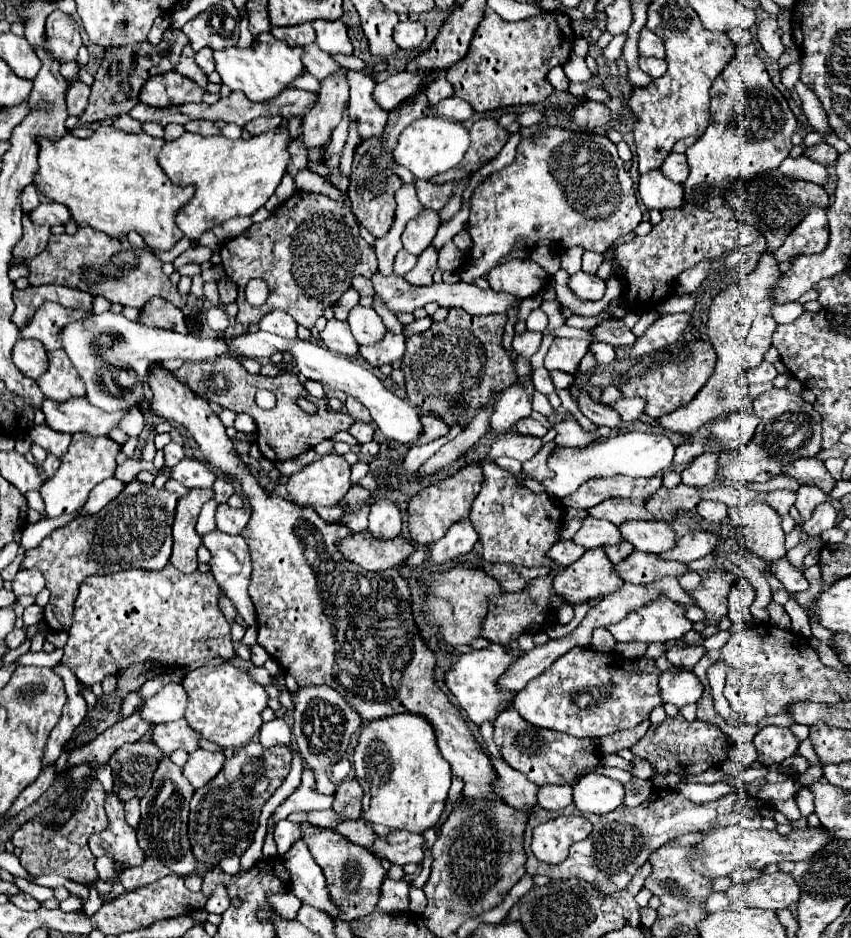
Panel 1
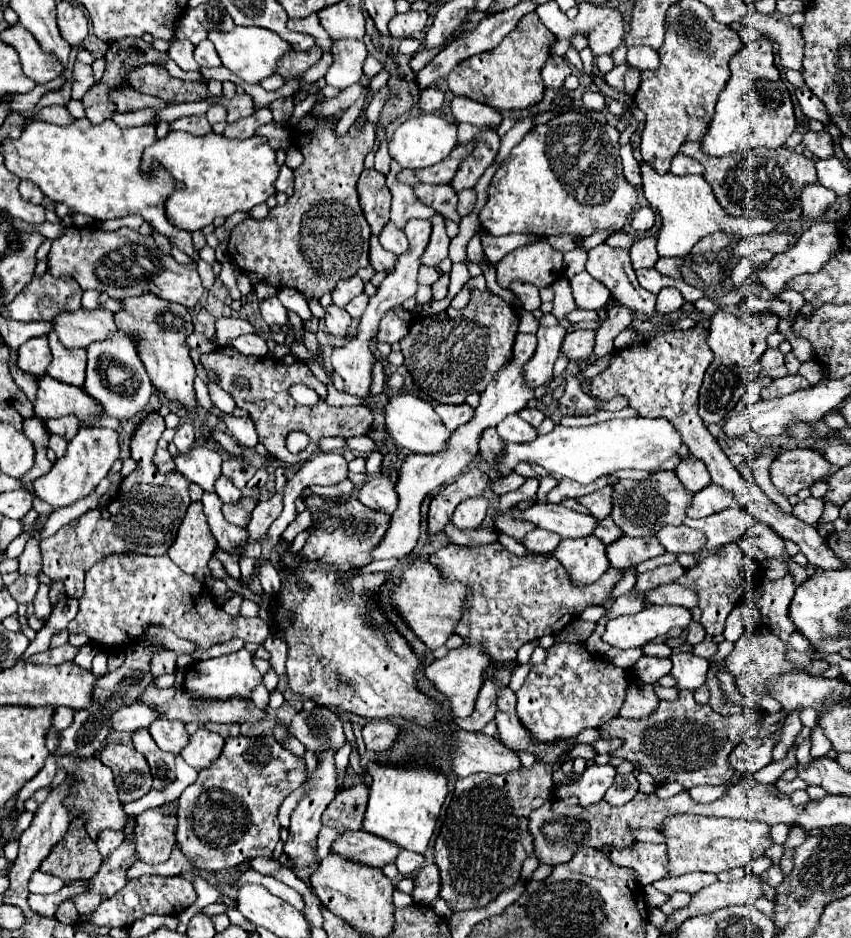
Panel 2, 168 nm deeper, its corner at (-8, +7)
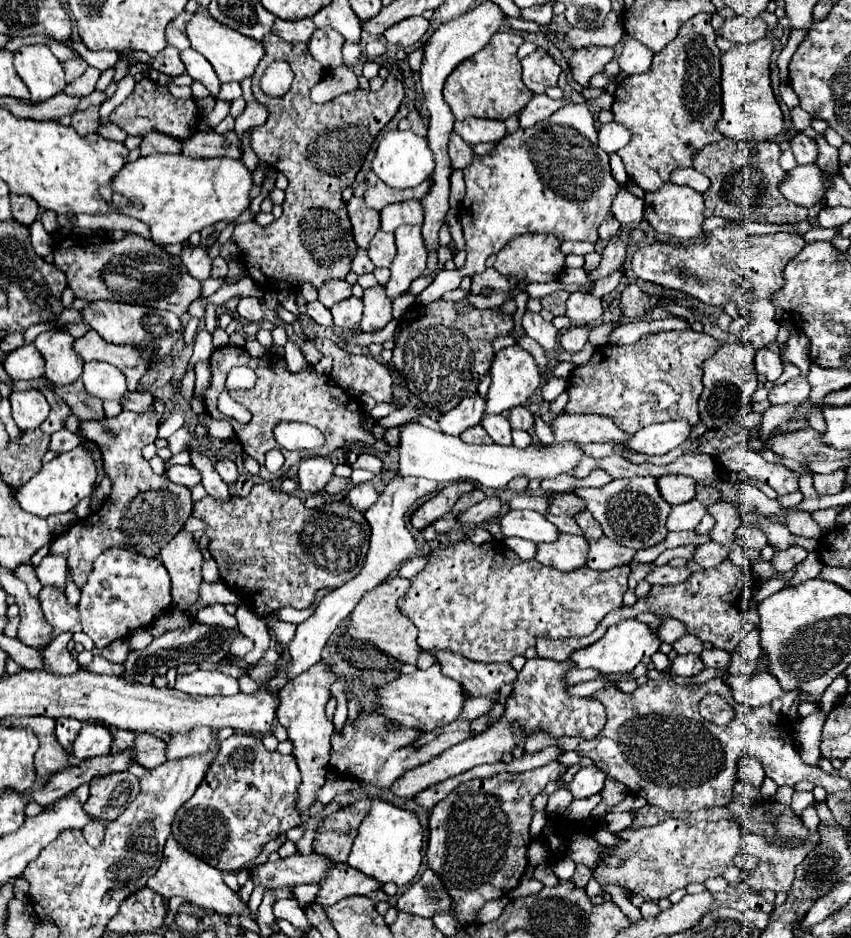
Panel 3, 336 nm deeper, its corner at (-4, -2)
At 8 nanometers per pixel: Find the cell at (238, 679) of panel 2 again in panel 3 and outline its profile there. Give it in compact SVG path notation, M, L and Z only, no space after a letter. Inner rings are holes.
M195 670L191 674L177 674L175 688L179 692L187 692L195 696L233 696L239 692L237 680L217 670L213 672Z

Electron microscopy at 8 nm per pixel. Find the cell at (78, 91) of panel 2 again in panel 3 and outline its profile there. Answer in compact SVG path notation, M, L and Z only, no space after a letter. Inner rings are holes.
M71 58L63 62L63 72L65 72L67 82L73 82L75 78L79 78L85 72L85 68L87 68L87 62L81 58Z

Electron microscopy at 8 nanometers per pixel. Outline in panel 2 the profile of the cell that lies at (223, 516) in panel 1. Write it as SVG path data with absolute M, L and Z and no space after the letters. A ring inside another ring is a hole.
M223 475L217 479L215 491L223 499L223 503L239 503L241 497L243 497L243 493L227 477L223 477Z

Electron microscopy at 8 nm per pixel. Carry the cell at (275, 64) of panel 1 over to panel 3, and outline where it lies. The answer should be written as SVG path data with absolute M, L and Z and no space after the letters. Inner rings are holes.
M199 6L197 12L193 14L193 18L185 24L185 34L191 42L191 48L209 60L209 64L213 66L213 70L221 82L231 82L231 80L241 82L243 78L251 76L253 70L257 68L261 56L265 54L263 46L257 40L243 36L243 34L235 32L233 28L225 28L225 24L213 20L209 10L203 6Z

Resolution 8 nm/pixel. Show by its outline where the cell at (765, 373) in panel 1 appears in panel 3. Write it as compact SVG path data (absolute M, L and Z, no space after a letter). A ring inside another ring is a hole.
M761 348L761 350L755 352L755 368L769 382L775 382L781 376L781 372L783 372L783 364L781 364L779 354L771 352L769 348Z

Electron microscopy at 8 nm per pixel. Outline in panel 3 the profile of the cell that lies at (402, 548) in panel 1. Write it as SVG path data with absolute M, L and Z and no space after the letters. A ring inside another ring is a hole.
M261 482L251 488L245 498L231 496L225 504L217 504L211 496L201 498L193 504L193 516L205 522L205 534L209 538L209 552L217 562L221 580L235 590L243 604L251 608L257 616L265 618L283 606L305 610L311 606L315 594L323 586L339 588L349 582L361 570L365 552L369 550L371 528L361 512L345 502L327 502L317 510L303 506L301 498L295 494L285 494L271 482Z

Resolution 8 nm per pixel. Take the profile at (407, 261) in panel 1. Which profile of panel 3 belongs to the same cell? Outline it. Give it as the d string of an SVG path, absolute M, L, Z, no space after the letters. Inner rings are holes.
M379 230L373 240L371 240L371 246L369 246L369 258L375 266L385 266L389 268L393 258L395 258L395 236L393 234L387 234L383 230Z

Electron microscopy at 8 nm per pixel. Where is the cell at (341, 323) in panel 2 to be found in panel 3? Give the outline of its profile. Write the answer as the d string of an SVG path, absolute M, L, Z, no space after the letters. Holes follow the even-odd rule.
M307 302L307 314L313 322L331 328L331 312L321 302Z

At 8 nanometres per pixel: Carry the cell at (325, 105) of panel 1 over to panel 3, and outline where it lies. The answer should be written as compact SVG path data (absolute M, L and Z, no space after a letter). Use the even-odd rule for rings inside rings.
M317 28L309 40L311 56L321 62L327 70L335 70L343 64L341 56L343 36L333 28Z

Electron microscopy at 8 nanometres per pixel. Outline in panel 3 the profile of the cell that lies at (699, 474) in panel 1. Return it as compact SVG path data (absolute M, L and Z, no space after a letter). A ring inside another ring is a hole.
M667 474L657 478L657 486L661 490L661 498L667 504L683 504L695 498L695 480L689 476Z

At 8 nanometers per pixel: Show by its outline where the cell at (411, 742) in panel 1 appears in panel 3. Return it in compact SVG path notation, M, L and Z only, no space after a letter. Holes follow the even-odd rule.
M373 800L369 816L359 826L359 834L349 852L347 864L381 884L393 882L397 886L405 886L419 872L423 858L421 844L423 844L423 828L413 812L395 808L393 804L383 800Z

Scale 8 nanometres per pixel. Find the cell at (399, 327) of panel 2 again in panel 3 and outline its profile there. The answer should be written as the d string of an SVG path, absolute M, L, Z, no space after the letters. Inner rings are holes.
M383 284L367 288L363 294L363 304L365 304L365 312L359 324L363 332L371 332L373 328L381 330L391 322L391 300L389 296L385 296Z

